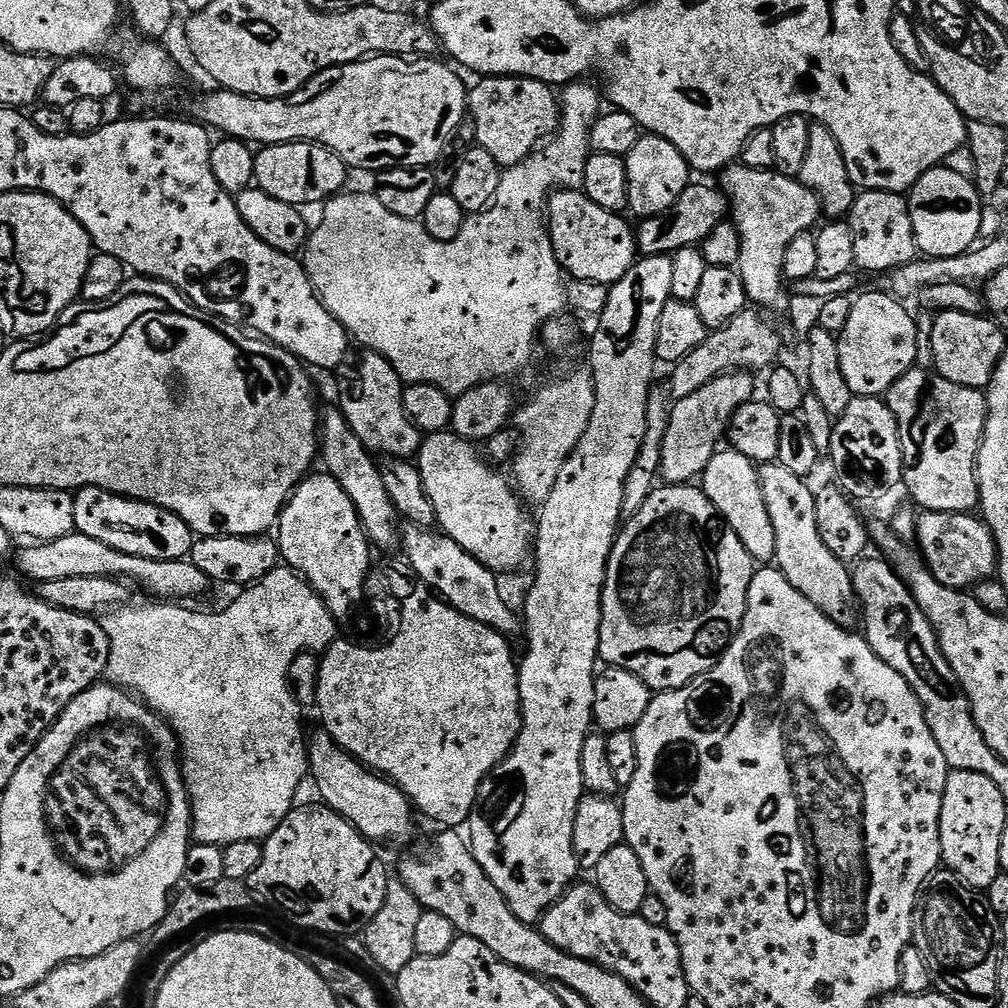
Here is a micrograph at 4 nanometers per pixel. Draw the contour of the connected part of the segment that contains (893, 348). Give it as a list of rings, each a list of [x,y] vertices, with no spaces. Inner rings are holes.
[[[879,290],[862,292],[853,299],[850,318],[838,333],[842,374],[846,374],[846,386],[850,386],[853,397],[883,397],[893,382],[917,363],[916,320],[895,296]]]

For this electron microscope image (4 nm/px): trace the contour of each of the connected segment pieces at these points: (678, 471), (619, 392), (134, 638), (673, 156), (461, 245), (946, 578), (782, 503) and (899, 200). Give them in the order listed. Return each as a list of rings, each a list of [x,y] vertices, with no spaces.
[[[726,372],[714,378],[714,382],[706,382],[702,390],[694,390],[694,394],[672,404],[672,413],[666,426],[666,438],[662,442],[662,462],[659,471],[665,485],[686,484],[695,481],[695,476],[696,479],[703,477],[710,458],[721,447],[720,439],[723,436],[725,439],[729,431],[734,414],[743,404],[749,403],[755,397],[752,395],[756,392],[756,384],[752,380],[755,379],[751,372]]]
[[[645,256],[637,259],[635,266],[621,280],[609,287],[609,298],[606,301],[605,309],[602,310],[595,321],[597,324],[596,333],[592,336],[592,368],[590,367],[592,384],[596,387],[596,401],[594,402],[592,421],[586,426],[582,438],[566,458],[566,462],[558,474],[558,482],[554,482],[554,490],[550,490],[550,498],[546,498],[544,503],[539,505],[540,520],[538,516],[534,524],[536,581],[533,582],[532,589],[529,590],[528,597],[524,600],[525,612],[522,612],[523,619],[526,621],[526,636],[528,632],[528,653],[525,654],[524,660],[522,656],[518,664],[520,674],[520,706],[522,709],[520,733],[516,739],[516,745],[508,752],[508,757],[482,782],[480,787],[482,795],[479,797],[476,807],[472,809],[472,815],[466,821],[466,829],[468,828],[469,832],[467,832],[467,835],[470,837],[470,847],[474,858],[480,863],[482,870],[486,870],[490,882],[494,882],[494,886],[498,886],[498,890],[502,894],[502,898],[506,898],[510,910],[514,910],[514,914],[522,922],[533,926],[539,925],[541,918],[546,914],[546,910],[550,910],[550,906],[554,906],[564,897],[565,892],[573,884],[577,883],[579,876],[576,875],[581,875],[582,872],[581,866],[574,854],[574,818],[578,814],[580,799],[586,794],[584,783],[582,782],[582,746],[584,745],[584,740],[590,735],[590,729],[594,724],[592,707],[594,706],[594,686],[596,685],[596,677],[598,675],[596,664],[598,665],[598,653],[600,651],[604,579],[608,569],[608,559],[622,527],[622,517],[624,516],[622,498],[624,497],[626,478],[630,478],[630,470],[634,470],[634,462],[638,458],[638,450],[642,450],[642,442],[646,438],[646,406],[648,405],[648,395],[654,386],[652,375],[655,374],[656,367],[658,367],[656,339],[660,333],[660,319],[672,295],[670,290],[671,273],[671,256]]]
[[[277,566],[274,571],[270,574],[266,574],[266,578],[262,578],[259,584],[253,584],[251,586],[245,587],[244,592],[232,605],[229,606],[228,612],[191,612],[191,607],[181,606],[176,602],[151,602],[145,608],[132,608],[133,606],[121,606],[118,608],[113,608],[111,610],[105,611],[102,616],[102,623],[106,634],[110,638],[110,658],[108,659],[108,671],[106,673],[107,679],[111,683],[115,684],[117,688],[123,688],[125,690],[131,690],[139,699],[143,700],[153,712],[156,713],[157,717],[161,721],[168,720],[170,727],[176,731],[176,736],[180,739],[180,748],[178,744],[178,752],[182,757],[182,771],[184,773],[184,782],[188,789],[188,798],[192,805],[192,826],[190,829],[190,836],[193,841],[197,844],[233,844],[234,842],[246,842],[247,840],[259,840],[261,842],[267,840],[268,835],[271,834],[276,827],[285,820],[287,816],[292,813],[294,805],[297,803],[296,800],[296,791],[300,788],[300,783],[303,782],[304,776],[309,775],[310,765],[308,762],[308,749],[309,745],[306,743],[306,732],[304,736],[304,724],[300,721],[300,704],[296,701],[296,696],[292,693],[292,688],[288,685],[288,671],[292,668],[292,663],[296,660],[296,655],[299,652],[317,652],[317,654],[323,654],[327,652],[330,645],[335,642],[338,638],[338,632],[336,632],[336,624],[338,624],[337,617],[332,615],[332,611],[328,608],[326,602],[322,600],[320,595],[304,581],[304,577],[300,573],[293,570],[293,568],[287,566]]]
[[[641,135],[638,146],[630,150],[624,165],[628,175],[628,208],[636,218],[657,216],[670,210],[670,206],[678,202],[690,183],[690,169],[686,158],[682,158],[682,154],[678,154],[678,150],[661,136]]]
[[[588,82],[569,84],[563,89],[560,127],[556,129],[556,135],[551,137],[543,146],[537,148],[532,155],[527,156],[521,164],[516,164],[513,168],[503,169],[494,207],[491,210],[469,215],[462,226],[462,234],[458,234],[458,238],[454,238],[450,242],[443,244],[434,238],[430,238],[430,234],[426,234],[420,220],[407,220],[406,218],[398,218],[398,214],[390,214],[390,210],[386,210],[386,206],[382,206],[382,202],[378,202],[375,194],[368,193],[367,196],[366,193],[360,192],[355,196],[351,190],[348,190],[327,201],[328,213],[321,218],[320,225],[317,228],[315,225],[311,229],[308,243],[302,252],[302,263],[304,269],[308,271],[312,289],[316,291],[328,313],[348,331],[349,337],[355,343],[357,340],[358,343],[365,344],[363,347],[367,351],[382,354],[382,358],[386,358],[386,362],[390,362],[390,366],[394,366],[394,370],[400,375],[400,379],[404,381],[405,385],[433,384],[438,386],[438,390],[442,390],[446,395],[455,398],[480,384],[500,382],[508,378],[504,376],[516,376],[531,362],[532,351],[535,350],[536,344],[538,348],[538,337],[545,322],[557,319],[563,313],[560,311],[565,310],[566,276],[548,238],[546,205],[553,190],[576,190],[584,183],[584,171],[590,155],[588,134],[602,112],[602,107],[600,108],[601,89],[599,92],[598,89],[591,88],[590,85],[584,83]]]
[[[924,512],[922,518],[924,521],[921,519],[918,524],[918,551],[942,586],[972,590],[977,584],[997,575],[996,539],[979,515],[967,512]]]
[[[779,462],[763,465],[759,474],[762,494],[766,498],[766,512],[770,514],[770,522],[774,522],[775,567],[779,568],[786,582],[810,598],[810,602],[814,602],[826,618],[833,620],[839,628],[855,629],[861,623],[862,613],[856,599],[852,572],[845,561],[830,554],[830,546],[826,546],[826,542],[822,542],[822,534],[818,534],[816,492],[808,489],[807,479],[790,474],[790,470]]]
[[[861,191],[856,197],[846,222],[854,238],[855,267],[864,272],[883,274],[891,268],[909,264],[917,259],[918,249],[914,238],[914,226],[910,222],[908,201],[898,192]]]

